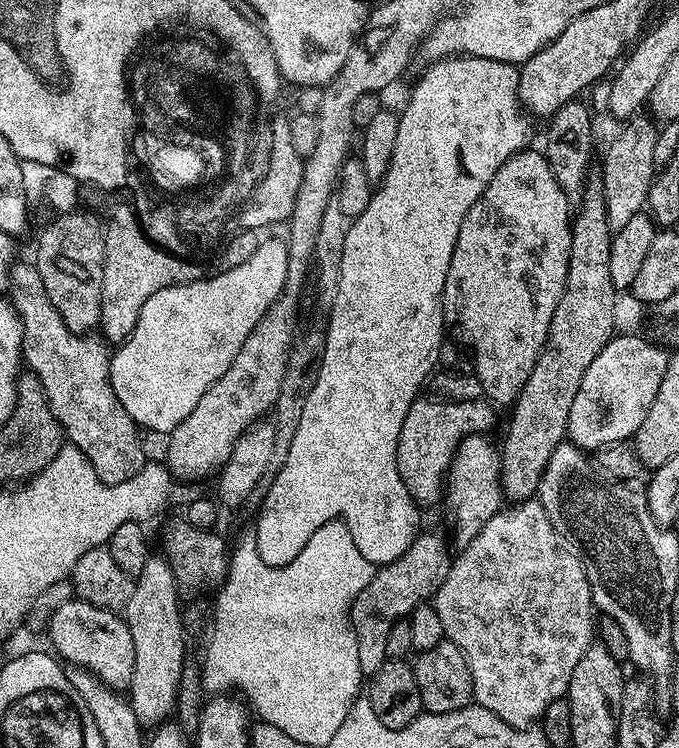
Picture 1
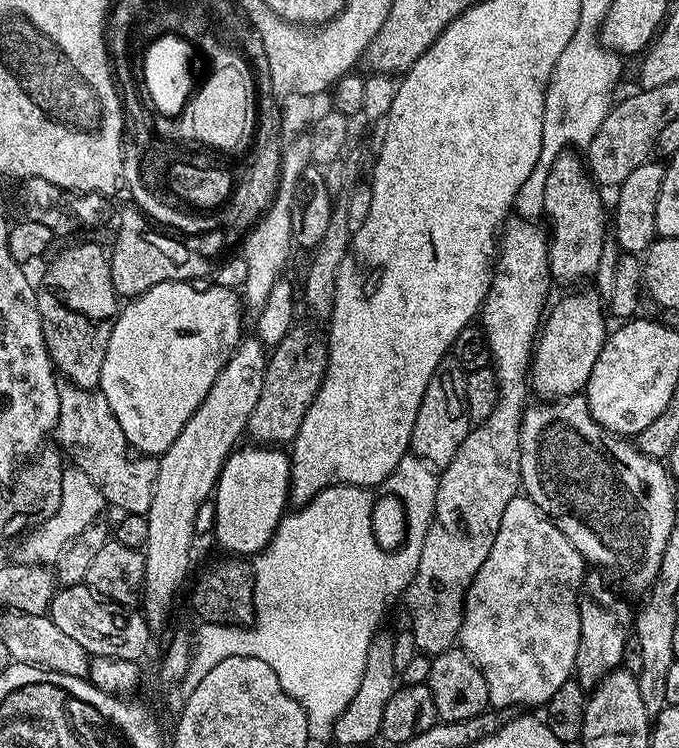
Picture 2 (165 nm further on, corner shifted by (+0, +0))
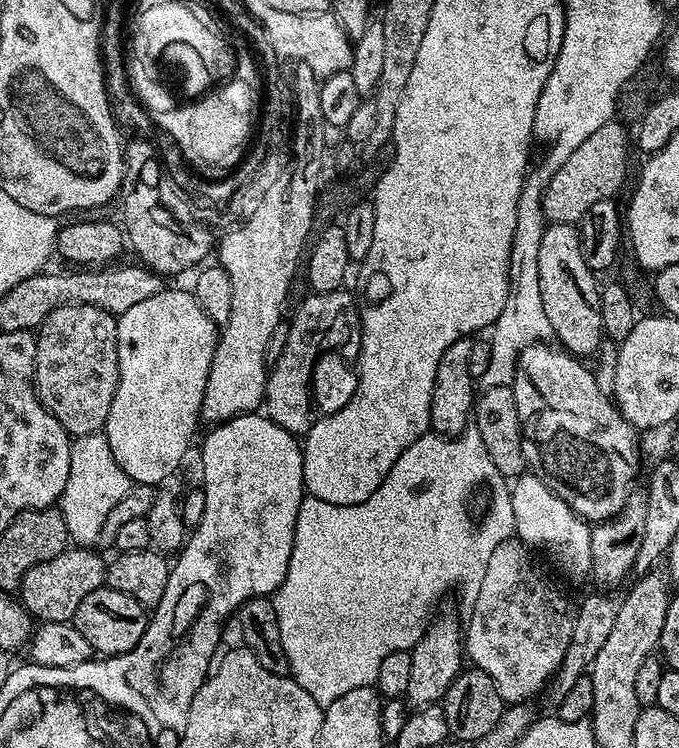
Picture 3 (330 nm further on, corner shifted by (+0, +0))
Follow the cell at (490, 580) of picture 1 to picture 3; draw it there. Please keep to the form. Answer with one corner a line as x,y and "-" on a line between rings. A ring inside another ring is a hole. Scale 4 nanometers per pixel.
516,538
502,542
502,546
490,554
480,589
470,604
472,617
468,624
466,620
467,659
469,656
475,667
494,678
494,686
498,686
498,694
502,694
505,705
529,701
530,696
540,687
543,689
559,673
566,646
570,646
570,638
574,634
576,613
573,605
568,605
567,598
544,577
543,570
532,561
531,554
529,545

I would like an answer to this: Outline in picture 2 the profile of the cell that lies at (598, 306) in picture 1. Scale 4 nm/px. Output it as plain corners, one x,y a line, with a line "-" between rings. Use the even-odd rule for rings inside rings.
595,291
592,292
576,292
573,296
562,297
556,305
554,305
555,303
551,305
550,311
543,321
542,331
534,345
530,388
535,395
536,392
540,395
537,397
543,398
545,401
561,400
564,396
574,396
587,389
590,370
594,370
594,362
598,362
598,354
610,331
610,324
604,321
605,305
602,303
601,297

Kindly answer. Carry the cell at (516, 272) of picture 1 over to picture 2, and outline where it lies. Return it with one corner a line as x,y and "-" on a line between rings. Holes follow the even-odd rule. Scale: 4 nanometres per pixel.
512,218
505,223
498,237
492,285
486,294
484,306
480,309
478,317
479,327
484,329
492,351
491,367
498,378
500,391
498,406
494,406
494,414
490,414
490,418
479,421
469,431
462,446
458,446
458,454
454,454
454,458
439,473
436,481
436,505
432,511
432,524
424,536
416,576
410,585
410,597
412,596
412,605
408,608
409,614
412,615
410,630
414,634
417,649
429,657
437,656
438,653
453,647
459,641
466,594
478,570
482,570
482,562
486,562
490,554
490,546
494,546
494,538
498,538
498,526
502,526
502,514
506,506
522,488
520,427
524,409
530,403
529,380
534,345
542,328
542,317
545,315
546,305
549,303
548,287
553,287
554,284
552,271
548,265
550,236
543,227
540,229
537,224
523,218

